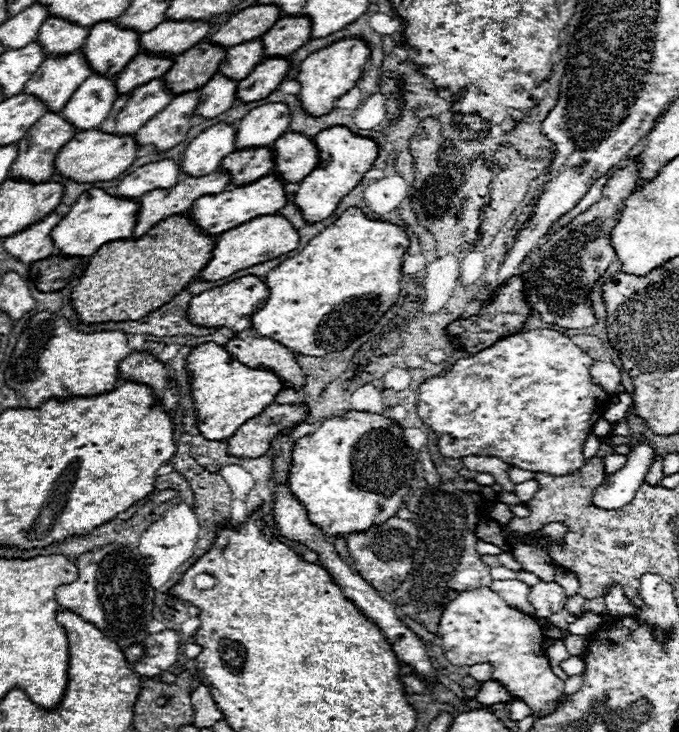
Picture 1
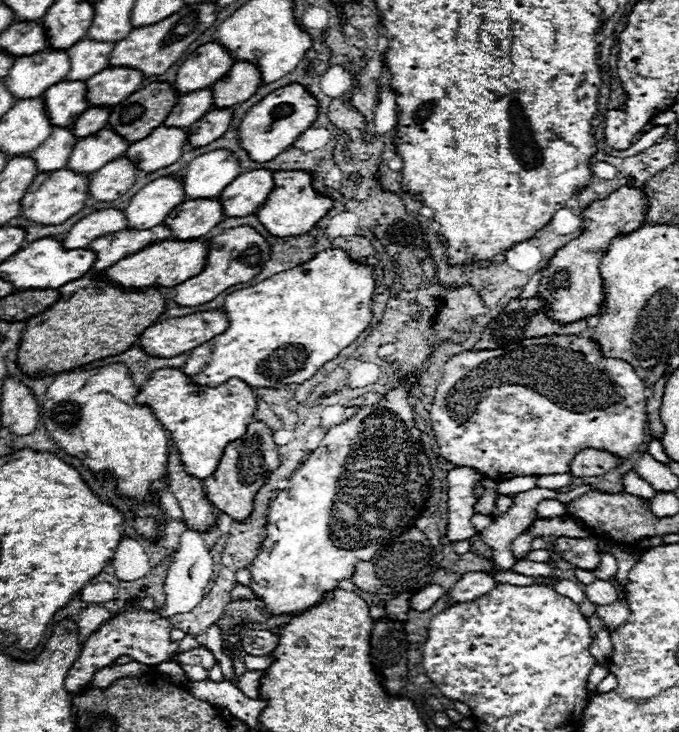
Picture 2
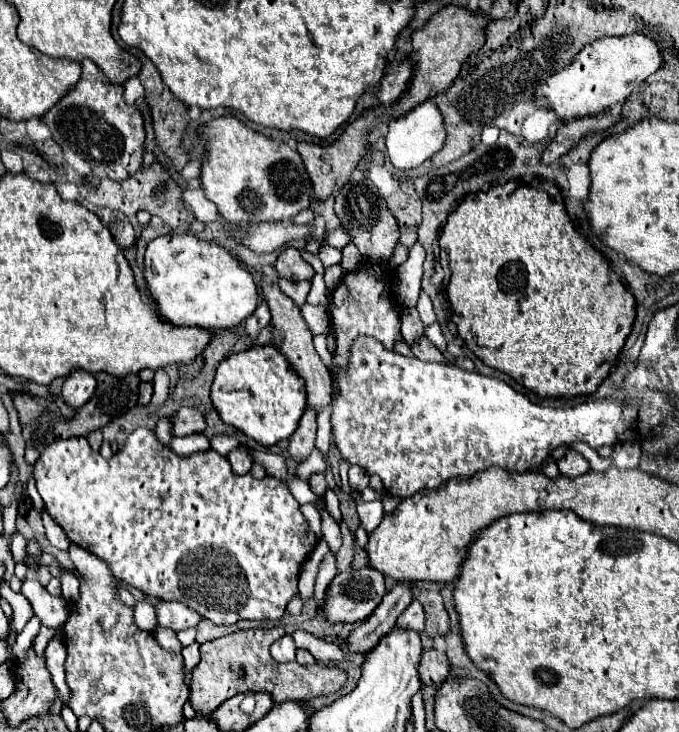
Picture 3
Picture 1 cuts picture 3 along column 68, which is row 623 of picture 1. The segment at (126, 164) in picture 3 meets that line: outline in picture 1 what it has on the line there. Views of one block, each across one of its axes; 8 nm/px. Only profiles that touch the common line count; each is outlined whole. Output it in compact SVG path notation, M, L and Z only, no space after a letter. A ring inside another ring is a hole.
M114 544L102 546L98 552L86 552L78 558L80 578L74 584L60 586L56 602L64 610L72 610L86 622L96 624L110 640L122 650L134 644L144 644L148 636L148 624L154 610L154 588L146 572L146 560L136 556L130 548Z

